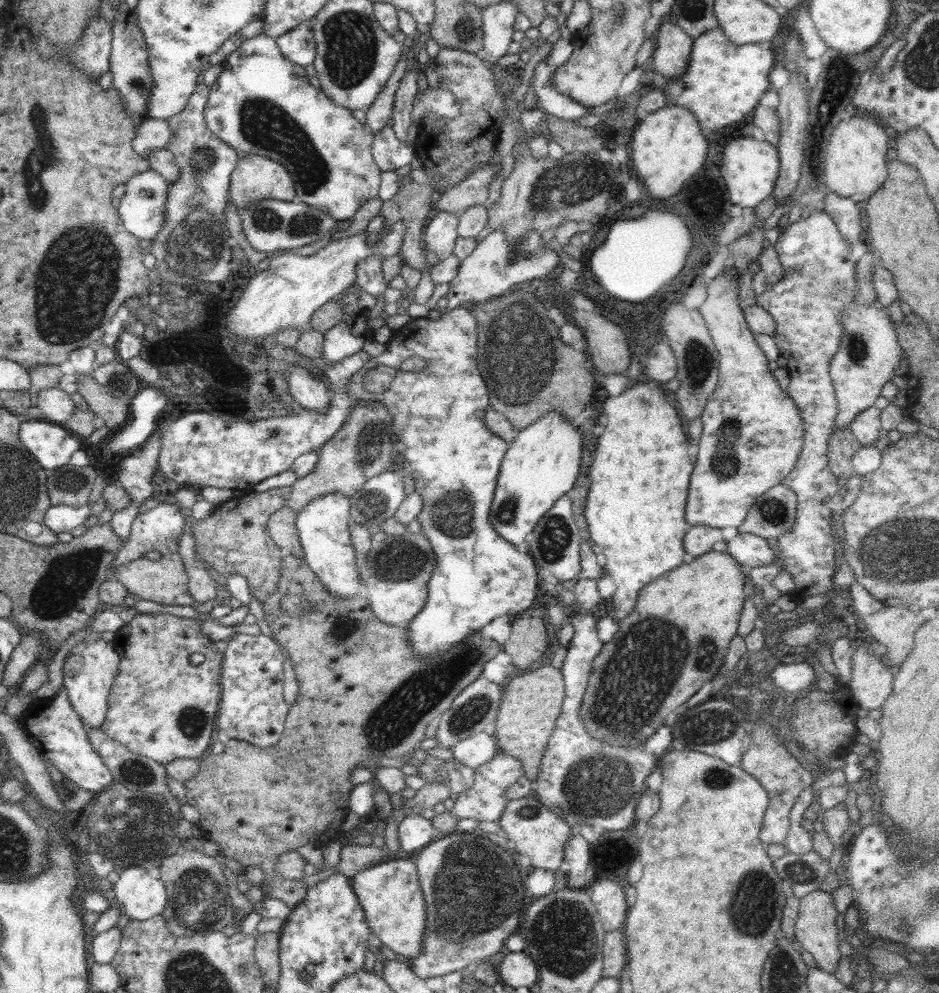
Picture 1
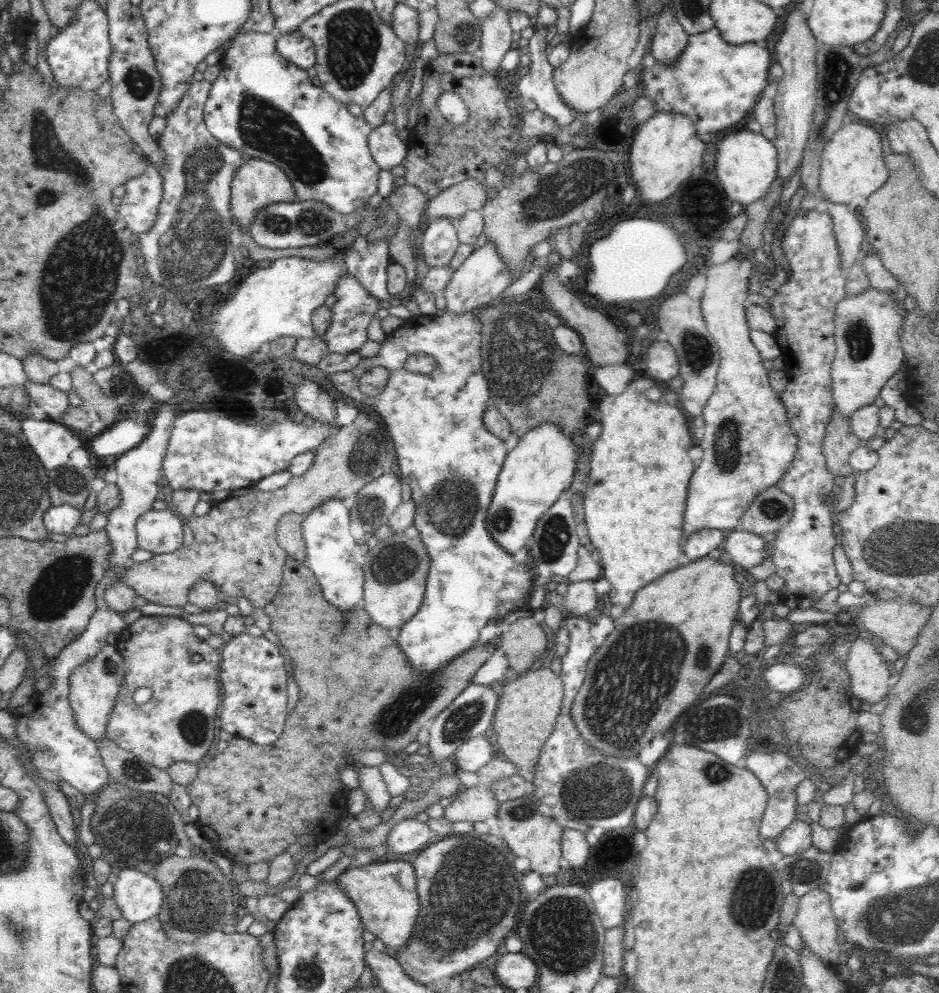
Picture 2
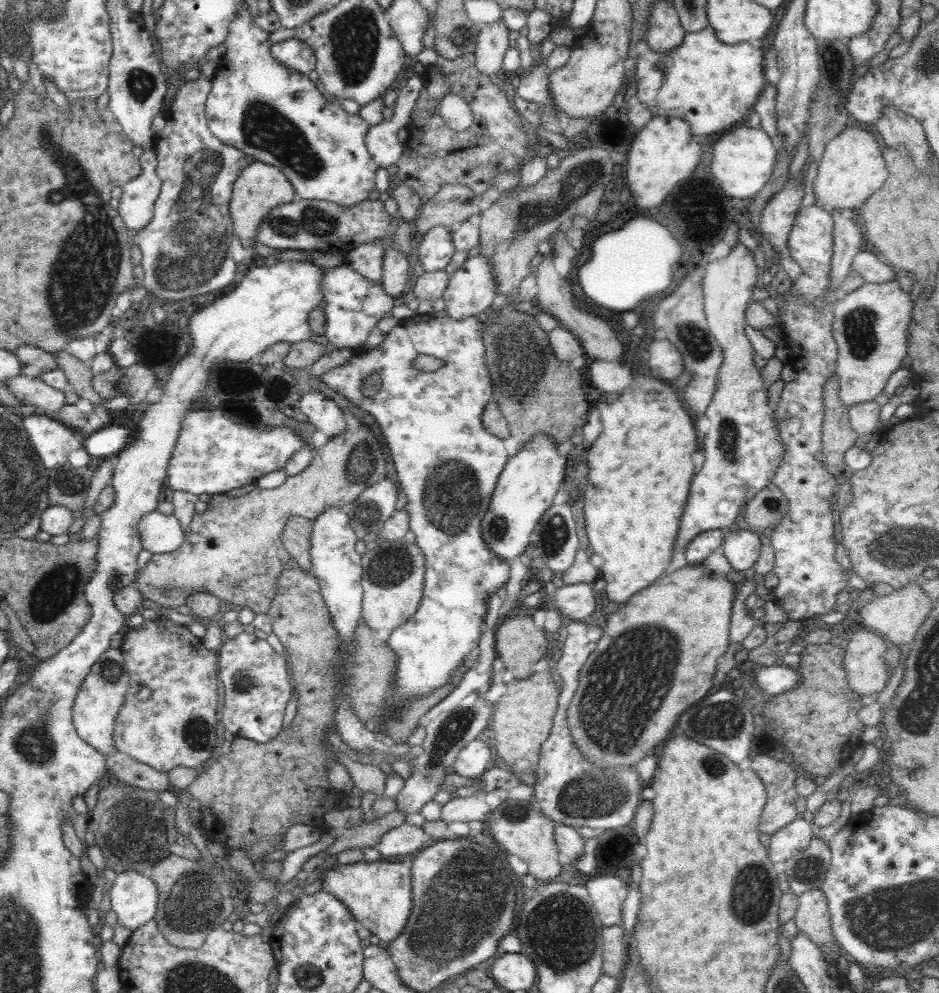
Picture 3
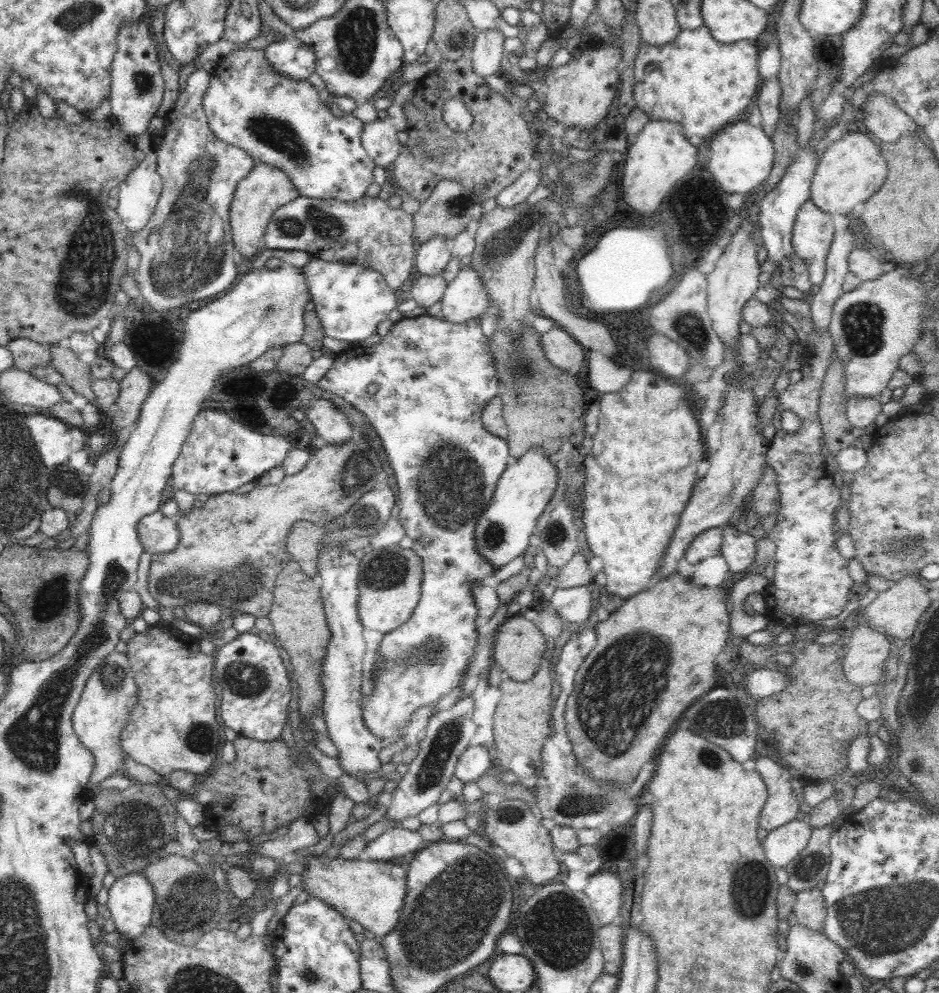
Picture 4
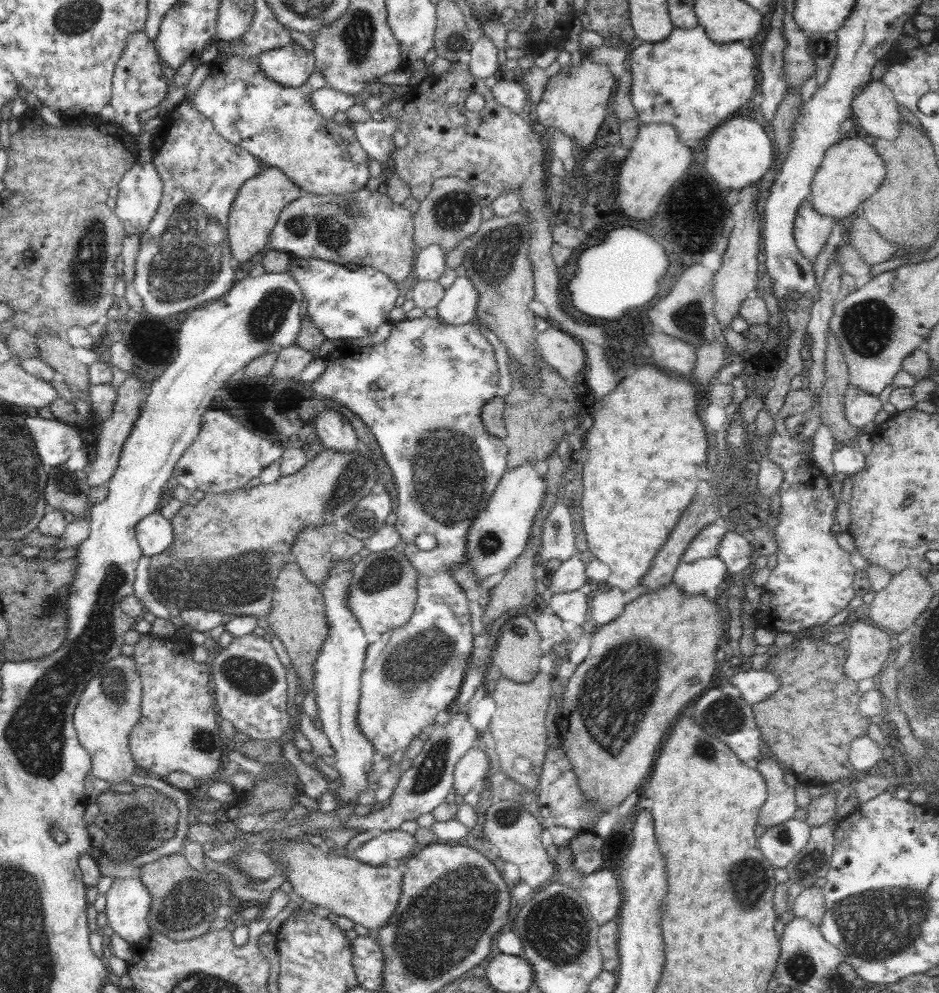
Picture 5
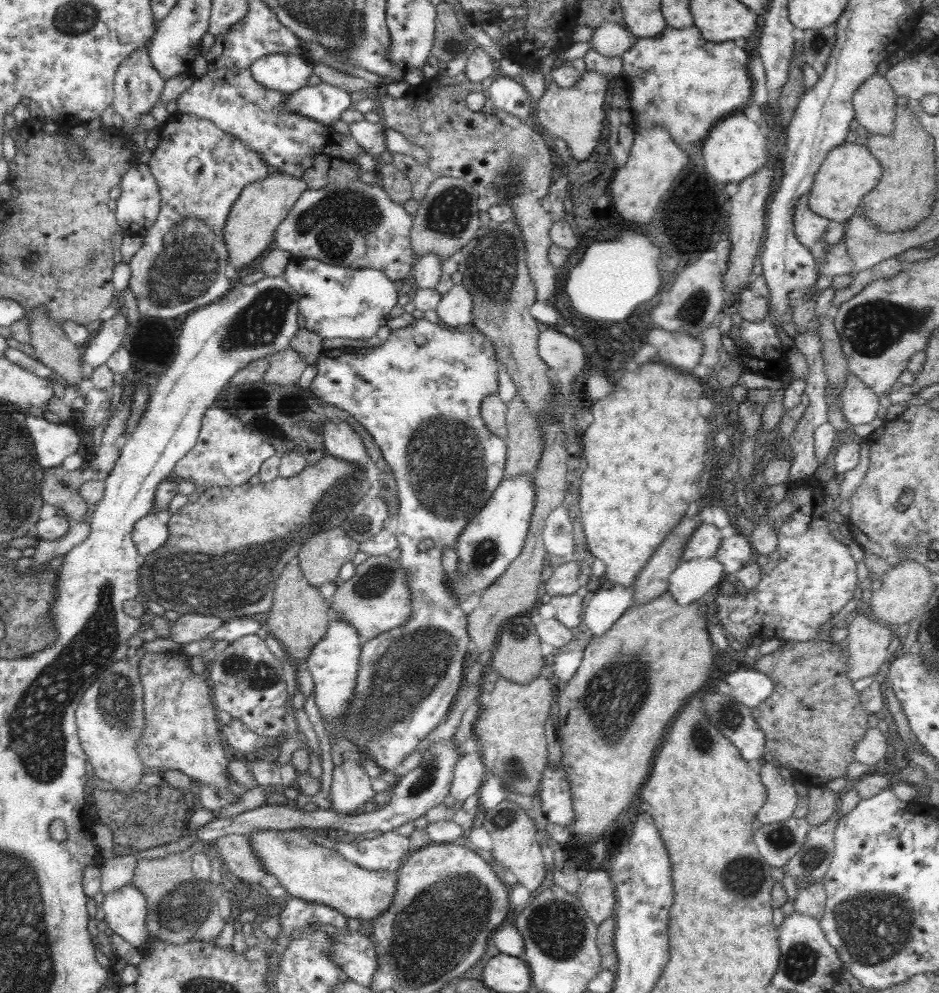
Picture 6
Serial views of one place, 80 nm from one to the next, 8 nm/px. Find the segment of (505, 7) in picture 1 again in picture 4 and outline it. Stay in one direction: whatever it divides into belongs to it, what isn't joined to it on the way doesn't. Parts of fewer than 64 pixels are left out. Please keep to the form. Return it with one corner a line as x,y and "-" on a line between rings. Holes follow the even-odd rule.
496,29
477,32
470,54
476,74
486,77
502,71
500,64
502,64
502,56
505,54
504,39
504,34

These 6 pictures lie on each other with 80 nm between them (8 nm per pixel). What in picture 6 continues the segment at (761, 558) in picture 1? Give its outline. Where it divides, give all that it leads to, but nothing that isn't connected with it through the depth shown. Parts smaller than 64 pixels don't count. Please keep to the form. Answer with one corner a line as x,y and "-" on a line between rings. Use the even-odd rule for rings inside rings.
739,533
723,537
715,559
723,564
726,577
738,572
751,562
754,550
749,539

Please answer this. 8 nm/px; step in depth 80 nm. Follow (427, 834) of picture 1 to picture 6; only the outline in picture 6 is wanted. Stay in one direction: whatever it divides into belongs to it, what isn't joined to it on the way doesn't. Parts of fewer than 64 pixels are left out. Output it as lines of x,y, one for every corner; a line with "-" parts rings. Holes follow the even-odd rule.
395,831
384,832
372,840
356,842
328,840
328,845
347,860
368,870
390,869
404,860
408,851
414,851
409,836
402,836

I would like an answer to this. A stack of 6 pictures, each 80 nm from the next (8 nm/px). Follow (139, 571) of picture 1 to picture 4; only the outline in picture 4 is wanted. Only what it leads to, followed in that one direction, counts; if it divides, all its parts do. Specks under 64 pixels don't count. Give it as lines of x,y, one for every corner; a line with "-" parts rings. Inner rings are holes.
361,437
361,440
353,441
351,439
344,444
330,444
317,448
314,454
310,455
306,466
304,466
300,472
292,475
285,475
281,480
282,482
276,486
259,485
247,494
234,494
234,492
232,492
210,495
210,498
203,503
202,508
197,509
194,507
186,511
182,516
177,515
176,521
179,528
180,540
176,548
170,552
156,553
151,556
151,567
148,575
148,590
150,594
158,601
158,604
164,606
166,609
173,609
176,606
183,607
190,602
201,600
202,602
215,602
219,604
221,608
230,608
234,614
244,613
258,618
267,616
272,606
278,573
284,568
285,563
291,560
291,554
286,548
286,539
294,523
297,520
308,520
318,525
324,525
333,520
333,518
337,518
337,516
343,516
348,512
351,506
356,504
362,495
372,491
378,480
383,478
382,462
378,457
378,452
368,444
367,439
368,437
366,437
366,439
362,439

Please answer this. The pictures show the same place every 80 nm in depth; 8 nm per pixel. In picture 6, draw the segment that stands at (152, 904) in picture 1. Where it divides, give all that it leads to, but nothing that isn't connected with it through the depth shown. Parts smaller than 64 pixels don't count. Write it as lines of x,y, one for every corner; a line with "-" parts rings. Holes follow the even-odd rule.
132,884
105,895
102,907
107,928
115,932
115,938
134,947
147,942
146,897

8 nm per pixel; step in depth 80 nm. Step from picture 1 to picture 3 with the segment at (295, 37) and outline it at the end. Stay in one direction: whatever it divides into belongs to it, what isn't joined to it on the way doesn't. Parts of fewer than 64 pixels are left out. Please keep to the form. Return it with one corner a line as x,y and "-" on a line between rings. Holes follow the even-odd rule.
290,38
271,46
271,55
289,69
297,70
300,74
308,75
315,70
315,54
306,42

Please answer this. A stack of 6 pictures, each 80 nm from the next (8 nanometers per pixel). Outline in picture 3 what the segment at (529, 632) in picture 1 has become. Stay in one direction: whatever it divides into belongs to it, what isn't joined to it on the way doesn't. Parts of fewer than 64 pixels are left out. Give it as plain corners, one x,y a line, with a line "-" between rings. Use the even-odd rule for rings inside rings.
511,614
503,618
495,630
496,655
503,660
504,670
510,670
516,679
524,679
531,674
530,666
546,655
548,635
534,626
532,617
515,617

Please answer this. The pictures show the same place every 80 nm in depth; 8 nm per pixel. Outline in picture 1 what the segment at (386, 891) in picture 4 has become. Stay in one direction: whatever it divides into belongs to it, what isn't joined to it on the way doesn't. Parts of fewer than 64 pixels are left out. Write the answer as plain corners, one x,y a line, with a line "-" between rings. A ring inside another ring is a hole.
402,857
362,869
360,874
352,877
352,887
363,908
369,929
382,945
406,958
416,958
422,954
426,905
414,860

